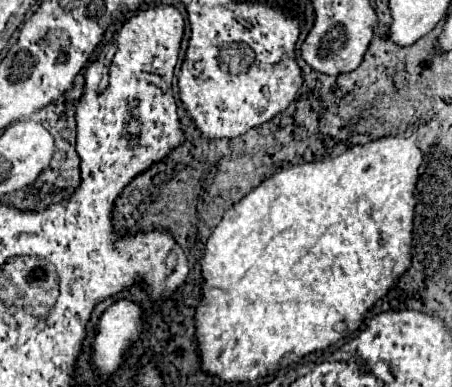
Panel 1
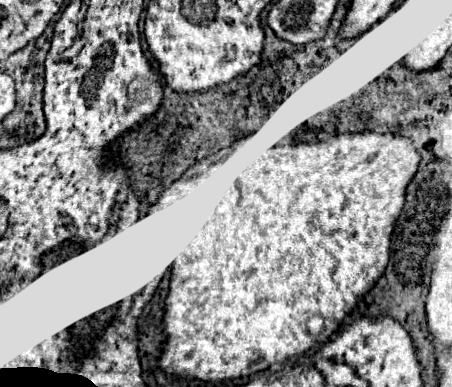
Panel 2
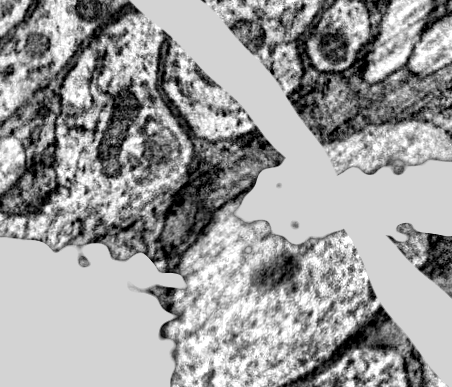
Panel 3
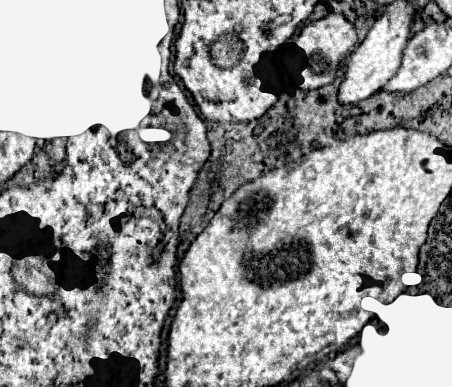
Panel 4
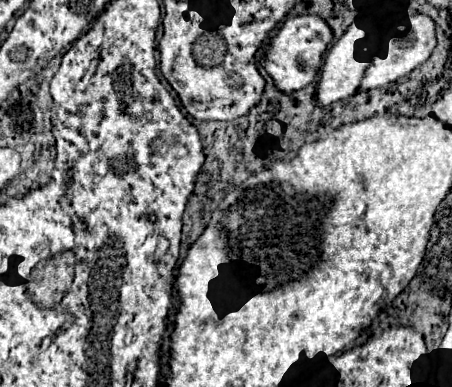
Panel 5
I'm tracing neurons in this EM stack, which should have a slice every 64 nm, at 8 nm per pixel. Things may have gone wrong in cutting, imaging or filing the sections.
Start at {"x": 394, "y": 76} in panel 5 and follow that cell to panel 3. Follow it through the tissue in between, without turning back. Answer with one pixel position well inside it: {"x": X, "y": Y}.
{"x": 443, "y": 41}

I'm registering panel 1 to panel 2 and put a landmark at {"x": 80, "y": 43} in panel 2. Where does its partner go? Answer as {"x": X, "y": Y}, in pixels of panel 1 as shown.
{"x": 109, "y": 89}

